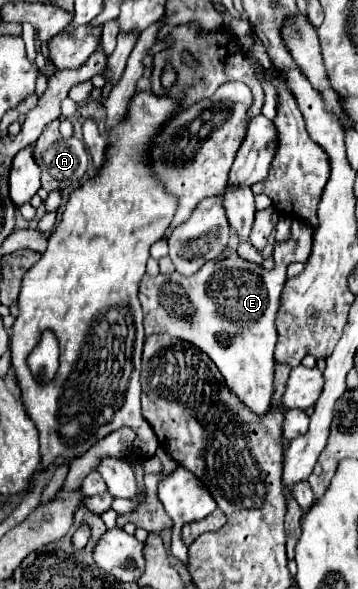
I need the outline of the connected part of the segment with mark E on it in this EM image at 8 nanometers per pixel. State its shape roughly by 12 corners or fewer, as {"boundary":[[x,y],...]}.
{"boundary":[[292,218],[270,272],[238,254],[192,276],[144,274],[146,334],[196,344],[264,416],[288,262],[314,228]]}

